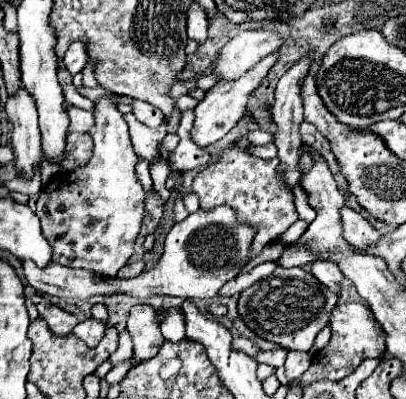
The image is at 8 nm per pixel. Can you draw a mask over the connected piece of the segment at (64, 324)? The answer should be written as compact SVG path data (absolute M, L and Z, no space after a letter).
M34 296L32 298L38 312L40 312L40 318L44 318L50 326L50 330L56 334L56 336L66 336L72 332L72 328L78 324L78 318L66 310L62 310L60 306L48 302L46 298L42 296Z

